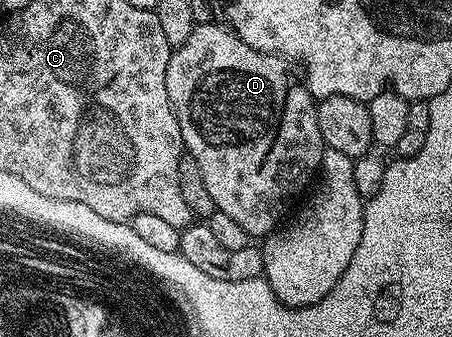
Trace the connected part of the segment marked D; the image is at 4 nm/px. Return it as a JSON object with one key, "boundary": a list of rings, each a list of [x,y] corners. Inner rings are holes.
{"boundary":[[[212,21],[196,25],[193,33],[189,33],[189,41],[185,41],[181,46],[172,50],[169,65],[165,69],[165,89],[169,89],[169,101],[175,110],[177,125],[181,129],[186,154],[191,155],[193,161],[197,161],[197,166],[201,168],[201,178],[205,181],[209,194],[213,196],[215,210],[225,213],[232,221],[237,221],[237,225],[241,225],[245,229],[248,237],[255,237],[255,235],[266,237],[284,222],[283,214],[290,209],[291,202],[310,183],[312,186],[321,165],[325,144],[321,137],[321,129],[317,125],[317,100],[308,93],[306,82],[300,76],[298,79],[287,68],[290,66],[288,60],[284,59],[283,56],[270,55],[264,51],[253,49],[253,45],[245,45],[245,41],[241,41],[241,37],[235,34],[230,26],[220,23]]]}

